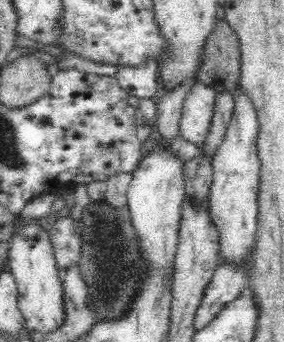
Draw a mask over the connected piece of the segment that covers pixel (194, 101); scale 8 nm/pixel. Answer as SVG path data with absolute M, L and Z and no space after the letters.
M196 80L184 99L180 135L199 147L207 139L211 127L216 93L212 87Z

